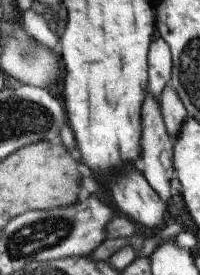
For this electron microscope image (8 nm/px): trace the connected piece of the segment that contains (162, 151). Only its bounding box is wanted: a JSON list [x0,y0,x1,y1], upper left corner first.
[141,88,174,206]

